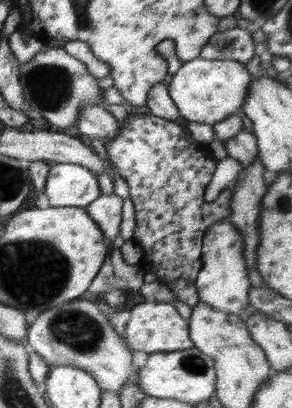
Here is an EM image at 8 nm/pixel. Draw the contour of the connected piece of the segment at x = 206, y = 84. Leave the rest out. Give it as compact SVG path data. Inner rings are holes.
M200 56L184 62L169 82L169 94L187 121L214 125L241 111L249 94L252 74L236 60L207 60Z

